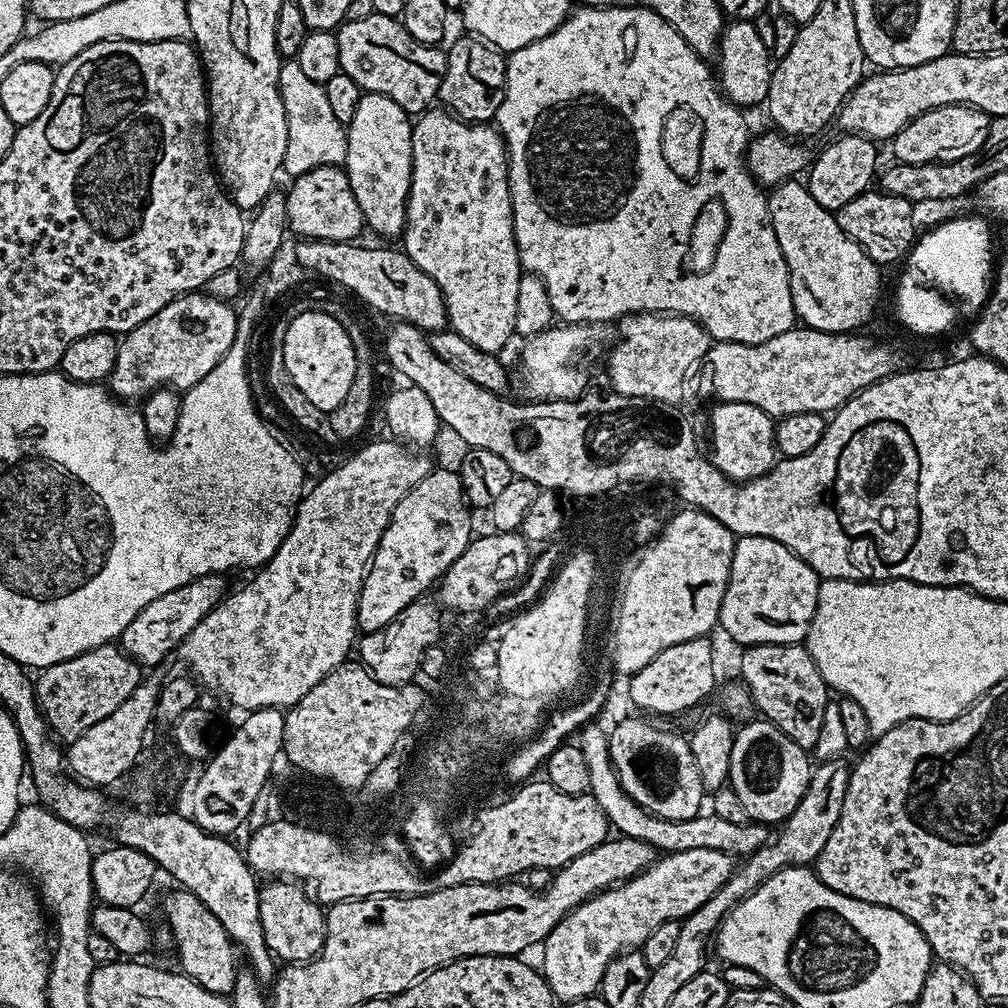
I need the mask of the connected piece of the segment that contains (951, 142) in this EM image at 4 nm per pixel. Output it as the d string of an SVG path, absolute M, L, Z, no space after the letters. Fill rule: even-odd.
M968 104L942 106L910 121L898 135L892 137L890 147L892 147L893 154L896 155L895 159L901 164L934 164L946 160L957 160L966 154L974 154L974 150L978 150L982 142L986 142L989 123L990 117L987 112L971 108Z

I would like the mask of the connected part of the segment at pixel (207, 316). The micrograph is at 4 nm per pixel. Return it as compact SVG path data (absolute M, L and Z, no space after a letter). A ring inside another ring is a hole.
M203 290L185 292L146 322L123 333L114 370L106 381L112 395L136 402L156 388L187 390L202 382L234 342L238 317L232 307L229 301L208 296Z

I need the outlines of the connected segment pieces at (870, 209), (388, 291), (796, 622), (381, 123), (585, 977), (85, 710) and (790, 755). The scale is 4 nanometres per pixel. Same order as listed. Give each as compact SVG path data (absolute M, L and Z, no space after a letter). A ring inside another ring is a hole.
M869 190L858 194L858 198L850 198L846 206L842 206L834 214L838 226L853 240L862 246L862 250L877 265L892 264L903 261L917 239L916 224L912 221L913 201L895 196L883 190Z
M301 239L297 243L298 262L304 268L305 273L317 272L320 276L325 276L328 280L333 280L336 284L341 284L348 292L353 292L360 300L365 300L376 312L385 312L396 322L413 324L425 334L441 331L448 324L448 311L442 290L438 290L438 282L430 278L399 247L396 248L363 248L360 242L334 242L333 240L310 240Z
M741 536L734 546L726 594L722 594L719 631L724 631L739 646L807 641L820 581L814 569L782 546L782 542L761 536Z
M369 92L361 95L358 111L346 126L348 134L348 158L346 171L348 181L358 198L358 206L364 215L365 225L373 228L380 236L399 237L404 231L406 210L408 209L408 191L412 181L412 126L409 113L402 111L396 103L382 94Z
M682 850L661 855L649 868L639 872L633 880L625 880L604 892L597 892L586 902L582 902L574 911L568 912L550 930L550 934L542 942L544 948L544 968L542 975L548 983L557 1001L567 1002L581 1000L593 995L602 982L602 974L606 974L606 966L616 956L626 951L639 949L641 944L650 938L650 933L667 920L682 921L692 912L702 907L707 900L721 888L734 871L733 857L722 850Z
M116 642L91 648L74 658L66 658L66 662L54 662L54 666L43 669L34 680L36 697L53 736L65 745L72 744L86 734L90 726L114 714L139 686L140 671L141 665Z
M749 719L741 728L744 729L734 735L730 754L730 786L738 794L742 806L746 806L749 821L779 825L796 809L802 794L806 794L813 769L813 765L808 764L809 753L766 719Z

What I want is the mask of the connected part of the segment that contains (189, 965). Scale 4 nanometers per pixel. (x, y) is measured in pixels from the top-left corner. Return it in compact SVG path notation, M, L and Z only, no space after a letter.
M176 890L169 898L168 916L172 919L172 932L176 935L176 948L180 951L179 967L184 975L215 996L228 996L236 981L238 952L222 922L218 922L218 918L214 918L214 914L210 914L210 910L206 910L206 906L194 898L194 894L183 890Z

